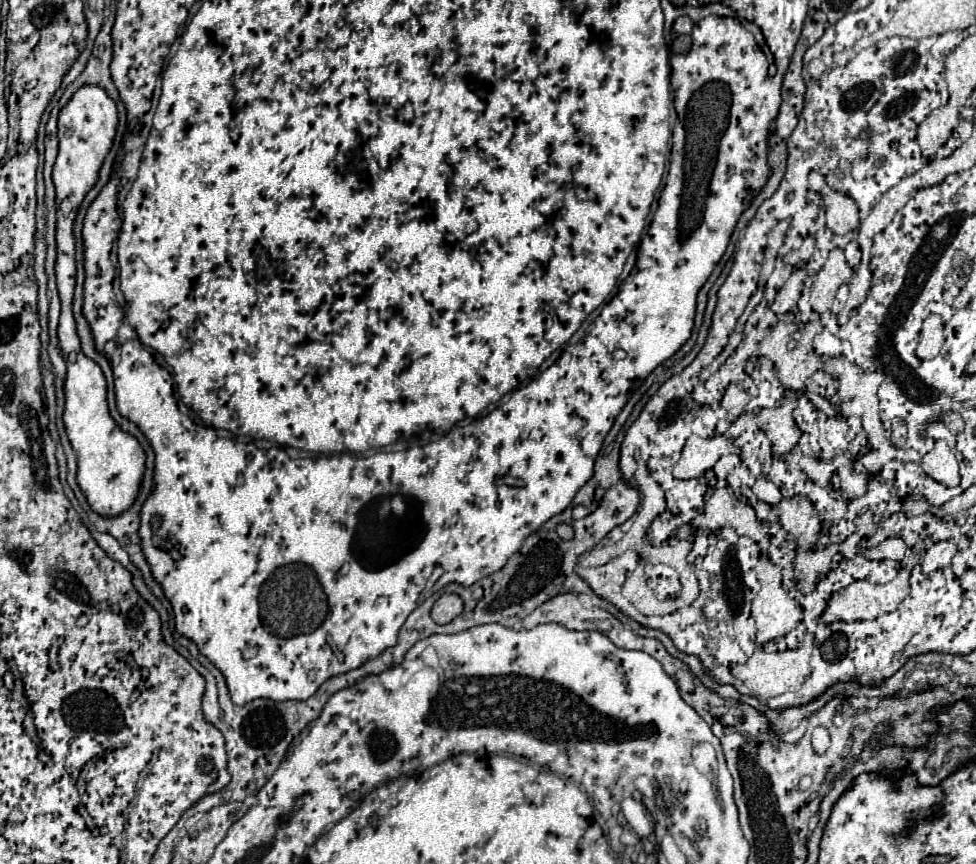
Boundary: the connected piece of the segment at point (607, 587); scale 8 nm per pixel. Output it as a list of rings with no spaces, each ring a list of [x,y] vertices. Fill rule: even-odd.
[[[619,556],[603,566],[595,566],[595,568],[581,568],[577,566],[575,572],[591,586],[591,590],[603,598],[609,600],[613,606],[617,606],[625,616],[631,618],[631,602],[623,598],[621,594],[621,586],[625,582],[625,574],[627,570],[633,570],[637,566],[637,558],[635,556]]]

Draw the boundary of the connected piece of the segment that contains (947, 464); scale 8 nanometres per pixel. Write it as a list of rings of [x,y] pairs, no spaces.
[[[938,440],[931,452],[918,456],[915,450],[909,450],[909,456],[916,456],[925,473],[945,486],[957,486],[960,483],[959,463],[945,440]]]

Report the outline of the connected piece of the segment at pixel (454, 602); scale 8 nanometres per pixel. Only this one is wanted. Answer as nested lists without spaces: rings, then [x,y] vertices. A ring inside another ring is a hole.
[[[445,594],[441,596],[433,610],[431,610],[431,618],[437,622],[437,624],[449,624],[453,618],[457,618],[463,610],[463,602],[457,594]]]

